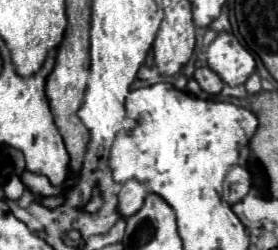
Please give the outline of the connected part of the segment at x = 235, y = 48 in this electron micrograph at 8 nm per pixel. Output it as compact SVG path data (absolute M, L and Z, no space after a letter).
M219 32L209 44L207 62L209 68L215 70L215 74L219 74L219 78L229 86L245 84L255 70L255 58L229 32Z

